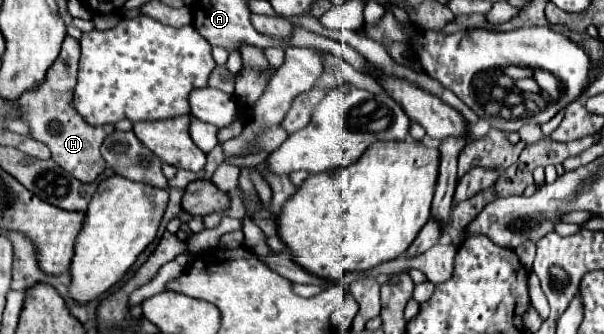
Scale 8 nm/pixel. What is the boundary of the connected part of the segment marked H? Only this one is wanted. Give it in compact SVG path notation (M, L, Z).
M66 36L62 50L58 54L58 60L48 68L46 80L38 84L38 88L32 88L30 92L24 92L18 98L18 106L22 108L22 120L30 126L30 136L44 142L50 152L52 160L62 166L66 172L70 172L74 178L82 182L92 182L96 176L106 168L104 158L100 156L100 144L104 138L114 132L112 124L106 126L90 126L82 120L82 116L72 106L72 92L76 86L76 72L78 72L78 58L80 58L80 44L76 38Z

